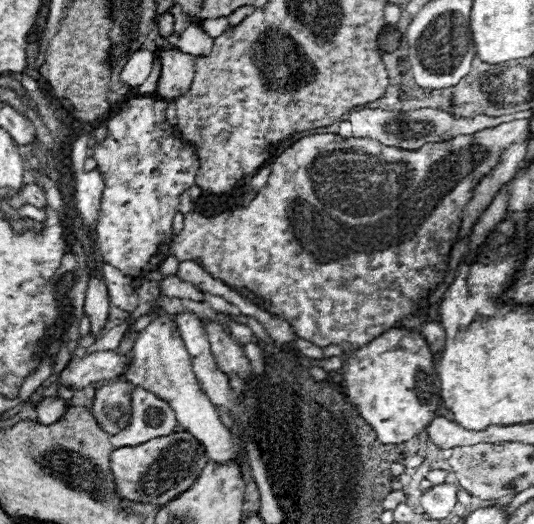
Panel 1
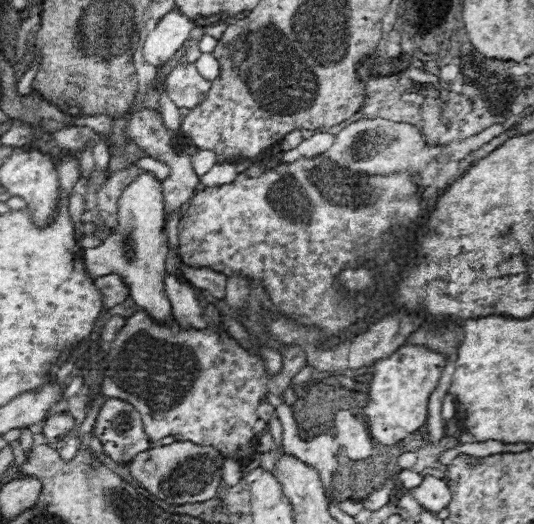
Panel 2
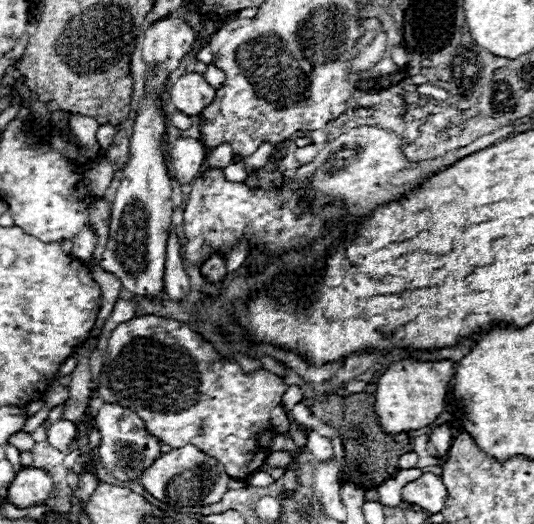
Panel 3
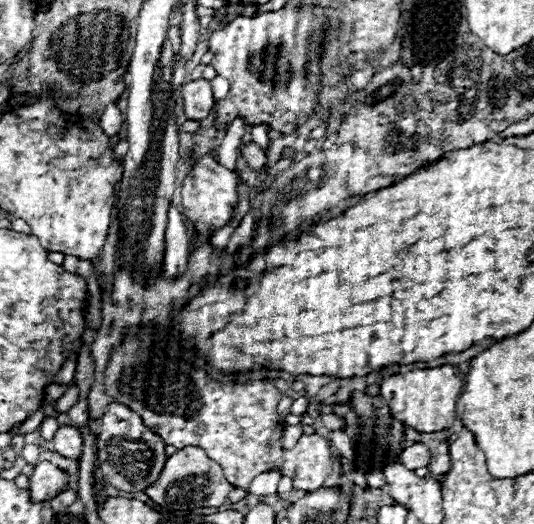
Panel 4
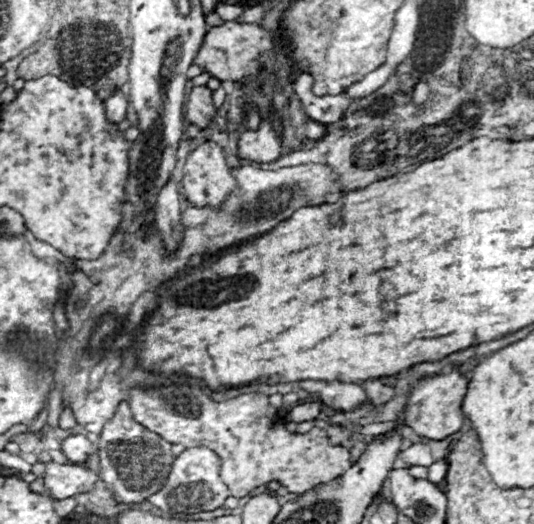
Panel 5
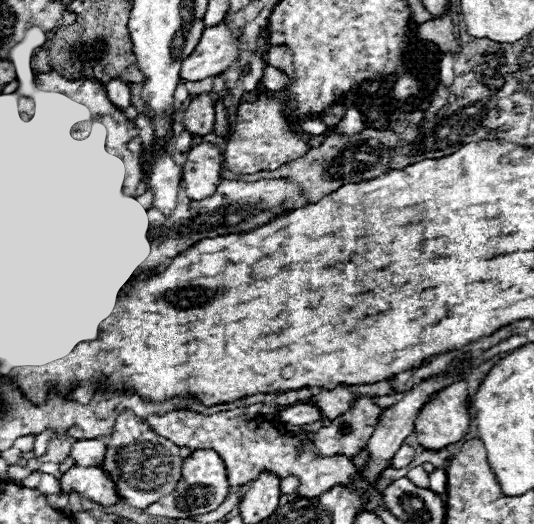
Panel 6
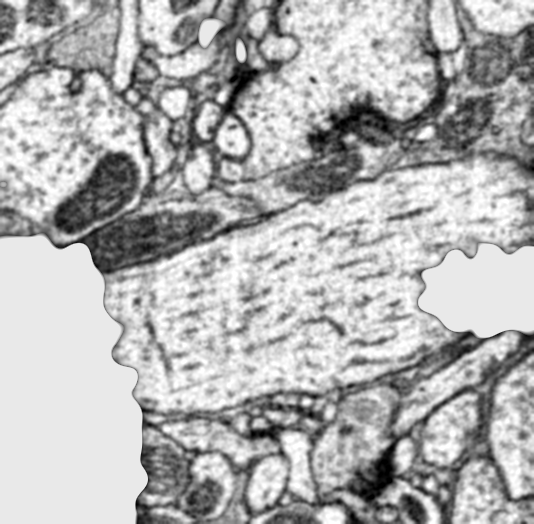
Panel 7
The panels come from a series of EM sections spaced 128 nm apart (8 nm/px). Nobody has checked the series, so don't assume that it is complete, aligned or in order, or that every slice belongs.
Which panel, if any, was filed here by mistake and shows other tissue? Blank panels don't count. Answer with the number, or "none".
none

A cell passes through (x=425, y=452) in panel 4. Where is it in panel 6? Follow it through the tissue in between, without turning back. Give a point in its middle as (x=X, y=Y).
(x=406, y=453)

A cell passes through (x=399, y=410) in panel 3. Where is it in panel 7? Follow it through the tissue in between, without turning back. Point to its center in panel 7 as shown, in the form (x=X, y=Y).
(x=453, y=429)

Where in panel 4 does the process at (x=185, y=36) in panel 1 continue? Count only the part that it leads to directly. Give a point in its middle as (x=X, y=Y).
(x=220, y=86)

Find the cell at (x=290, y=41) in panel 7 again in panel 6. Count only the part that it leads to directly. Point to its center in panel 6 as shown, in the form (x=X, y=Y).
(x=279, y=56)

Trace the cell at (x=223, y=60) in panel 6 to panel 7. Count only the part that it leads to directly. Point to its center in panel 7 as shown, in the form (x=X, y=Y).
(x=197, y=59)

